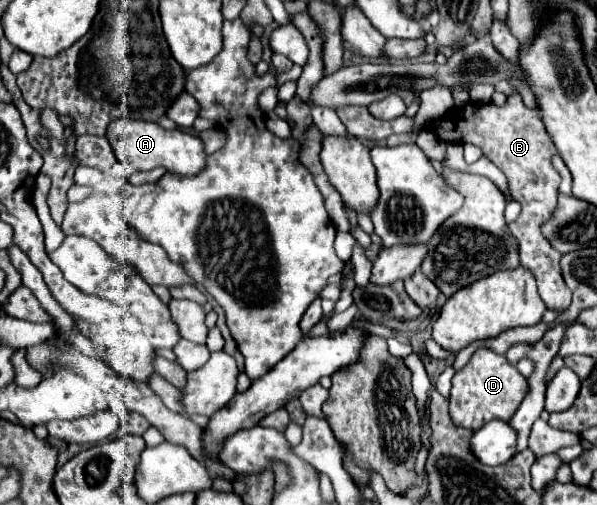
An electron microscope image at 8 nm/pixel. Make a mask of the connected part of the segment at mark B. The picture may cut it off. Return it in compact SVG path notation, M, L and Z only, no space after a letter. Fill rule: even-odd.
M515 93L511 97L507 97L507 103L503 107L495 107L495 105L477 105L477 103L469 103L465 105L463 109L459 109L455 115L451 117L443 117L439 119L435 125L433 125L435 133L439 139L443 141L451 141L451 143L461 143L461 141L471 141L475 145L479 145L483 149L483 155L489 157L507 177L507 183L509 183L509 193L515 201L521 203L523 211L521 211L521 217L515 219L513 223L509 223L509 231L513 233L513 237L519 241L519 253L521 253L521 265L531 269L531 273L535 275L537 279L537 289L539 289L539 295L541 299L545 301L545 305L549 309L559 309L559 311L565 311L571 303L571 291L569 287L563 283L563 273L559 271L559 251L555 251L551 247L551 243L547 243L547 237L543 237L541 233L541 227L543 223L547 223L547 219L551 219L551 213L555 213L555 207L557 207L557 199L559 199L559 173L551 167L551 157L557 153L555 145L551 143L539 115L535 109L529 109L523 101L521 101L521 95Z

